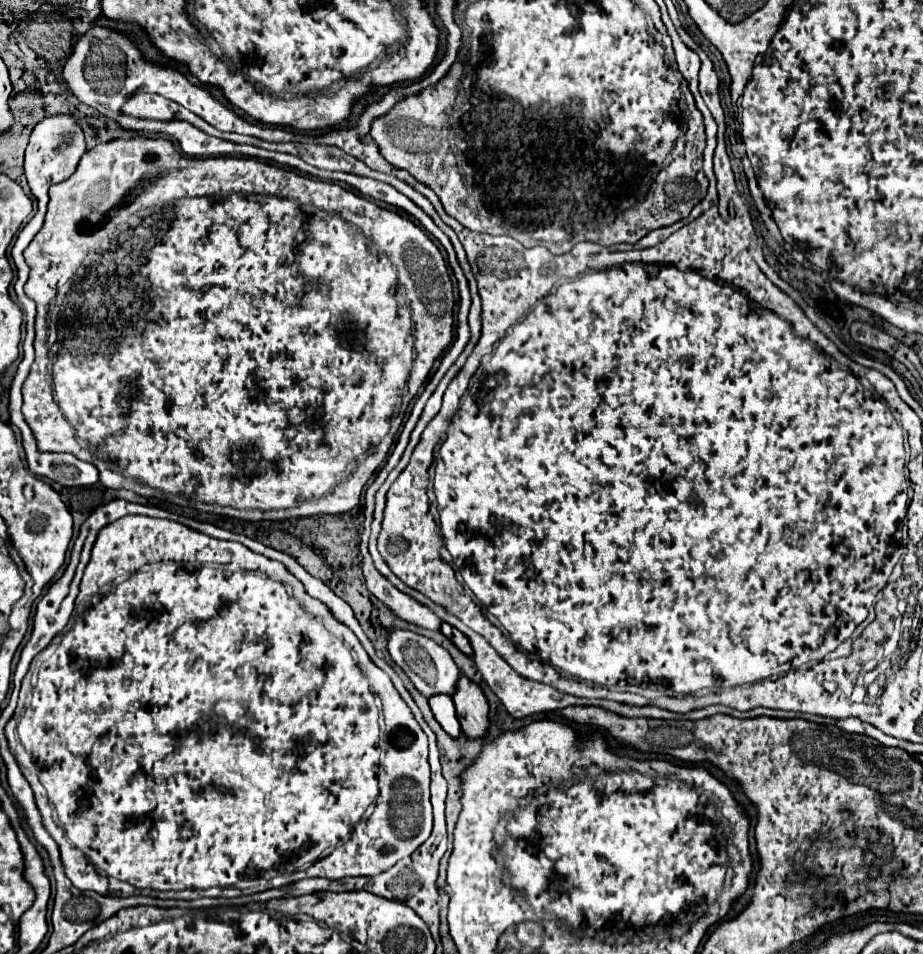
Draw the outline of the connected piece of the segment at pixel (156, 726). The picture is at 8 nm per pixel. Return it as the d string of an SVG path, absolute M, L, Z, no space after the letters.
M124 516L112 522L110 526L102 528L102 534L98 536L92 548L90 562L80 582L78 598L84 600L78 600L72 624L68 626L66 632L61 633L60 648L54 652L50 660L46 660L44 664L37 664L38 684L34 692L24 701L21 700L21 693L19 693L14 716L4 729L10 750L13 752L15 749L13 754L22 774L28 775L28 780L32 784L36 804L44 818L44 826L50 830L52 838L60 846L66 876L76 888L84 886L100 894L122 896L124 892L116 892L108 888L110 882L108 878L118 878L134 886L130 888L132 892L144 888L152 888L152 890L190 888L188 896L200 898L202 890L194 890L194 888L209 888L209 897L234 898L253 894L254 889L240 890L235 887L220 888L220 886L234 886L242 878L254 878L266 874L292 874L294 882L300 878L314 878L314 876L324 876L330 880L346 878L346 876L376 876L392 868L398 860L410 856L430 836L432 806L430 806L430 766L428 766L426 734L410 714L410 708L402 702L400 694L394 690L388 674L376 668L353 632L338 622L320 600L308 596L304 588L290 590L292 578L294 576L286 574L286 568L280 562L254 554L240 542L214 540L206 534L194 532L172 520L158 520L150 516Z

